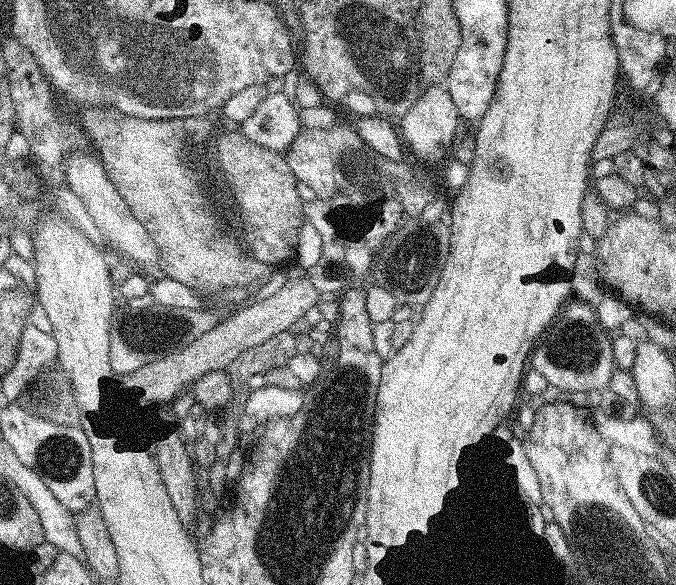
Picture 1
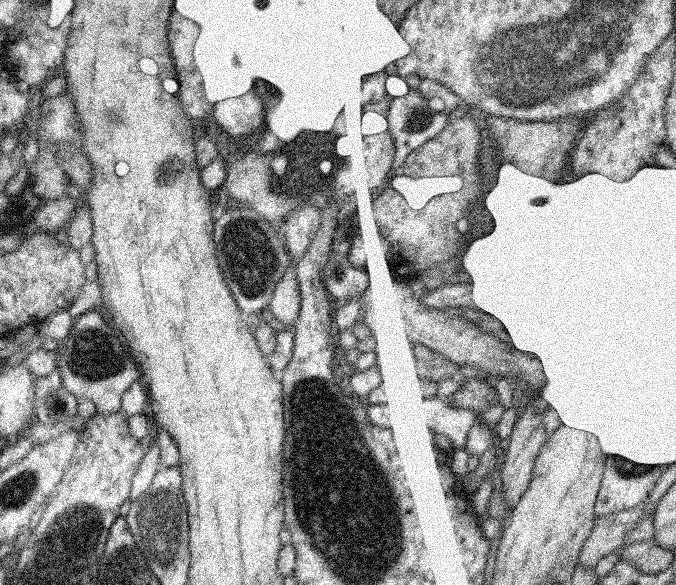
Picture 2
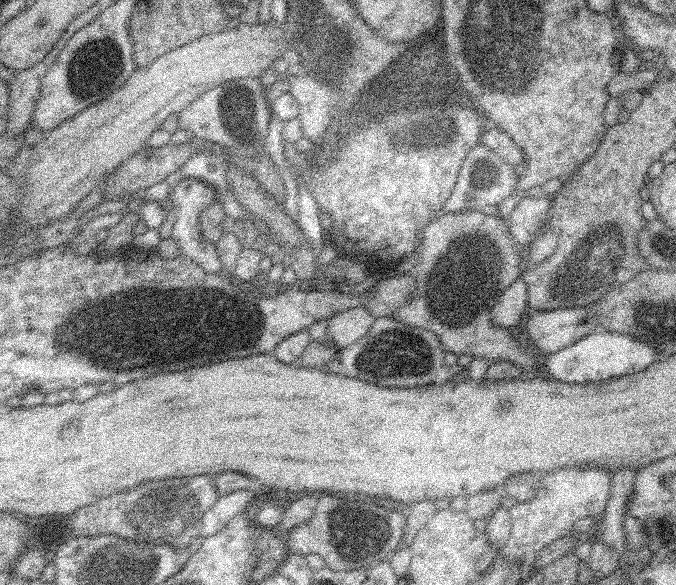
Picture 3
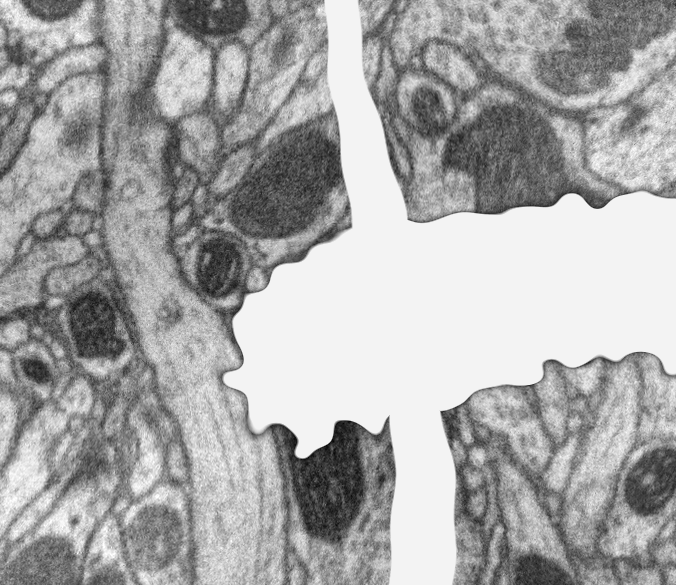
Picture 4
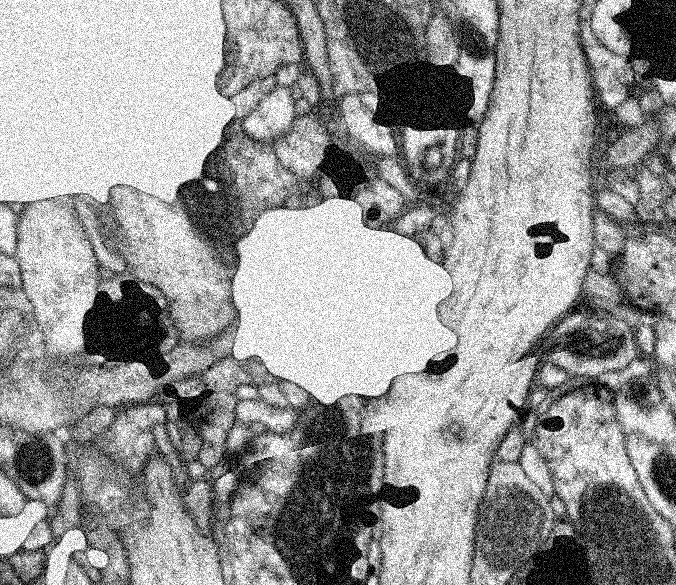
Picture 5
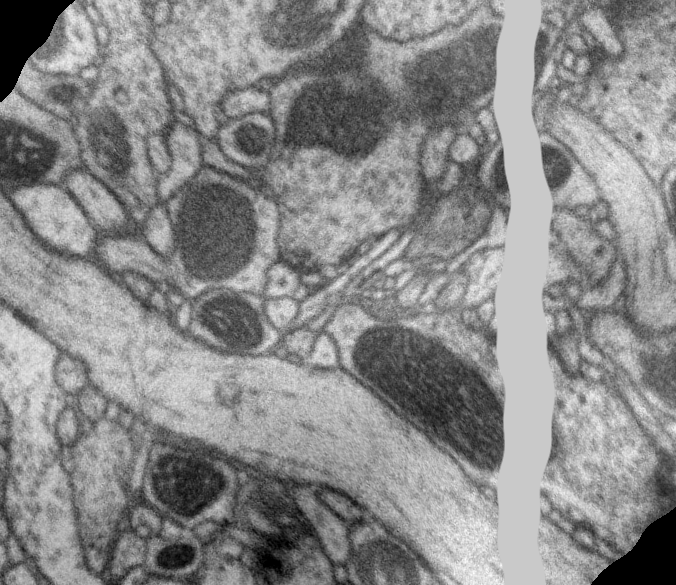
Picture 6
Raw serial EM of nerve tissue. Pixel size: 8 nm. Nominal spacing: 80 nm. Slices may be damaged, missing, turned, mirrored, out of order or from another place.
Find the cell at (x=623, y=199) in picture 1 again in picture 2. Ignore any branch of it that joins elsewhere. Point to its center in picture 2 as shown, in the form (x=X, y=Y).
(x=49, y=218)

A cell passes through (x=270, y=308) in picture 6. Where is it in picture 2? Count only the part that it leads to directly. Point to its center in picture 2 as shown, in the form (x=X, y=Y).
(x=283, y=304)

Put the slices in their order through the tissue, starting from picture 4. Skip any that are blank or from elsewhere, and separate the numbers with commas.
4, 6, 3, 2, 1, 5

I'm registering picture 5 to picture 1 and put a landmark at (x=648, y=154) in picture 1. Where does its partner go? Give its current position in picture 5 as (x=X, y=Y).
(x=644, y=174)

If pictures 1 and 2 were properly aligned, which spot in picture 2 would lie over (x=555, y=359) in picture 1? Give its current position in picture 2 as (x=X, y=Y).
(x=115, y=370)

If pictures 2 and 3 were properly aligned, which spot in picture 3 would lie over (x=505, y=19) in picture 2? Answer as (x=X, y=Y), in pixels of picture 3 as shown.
(x=557, y=61)

